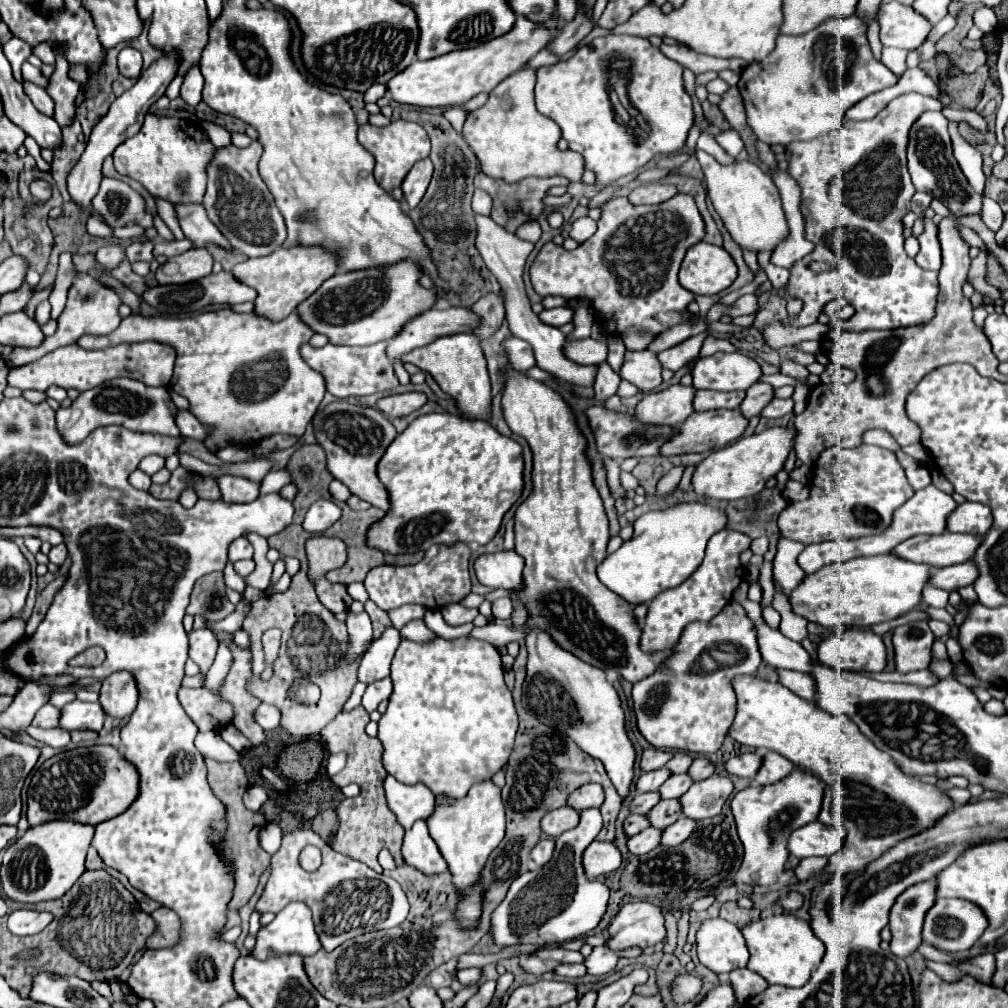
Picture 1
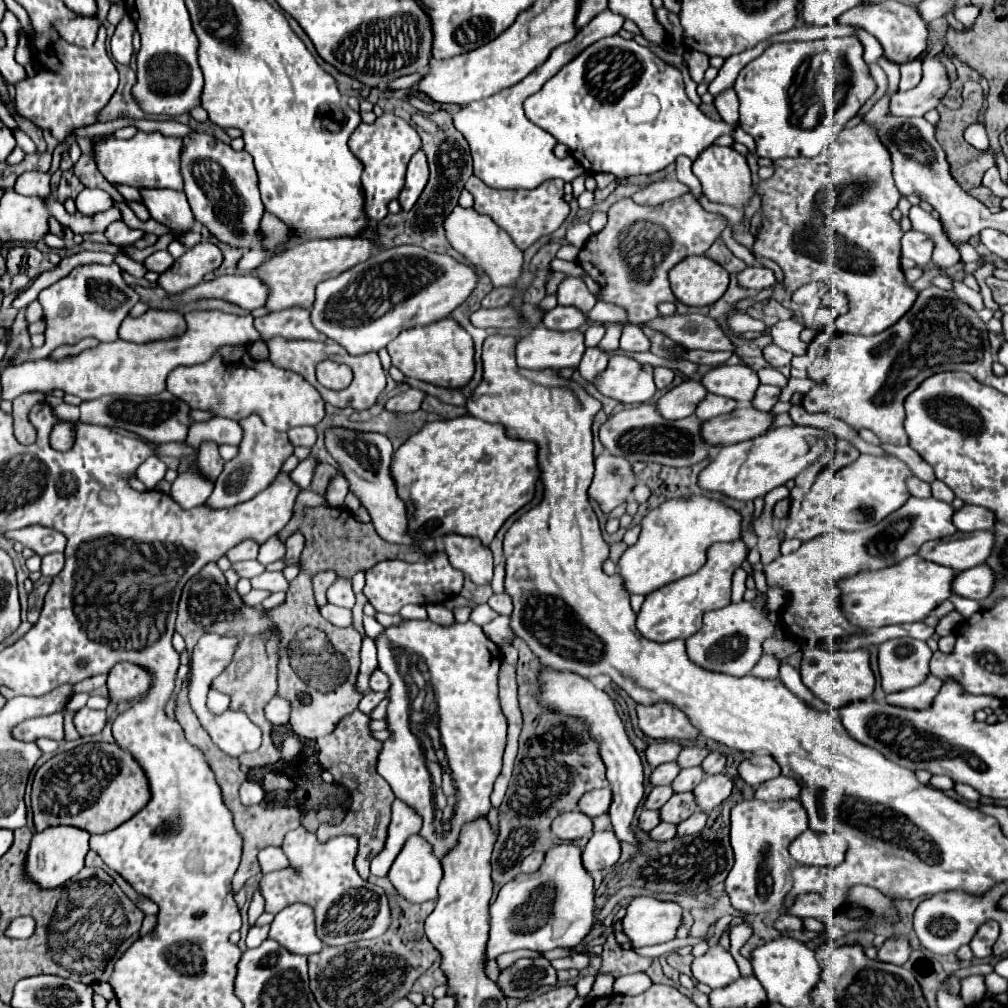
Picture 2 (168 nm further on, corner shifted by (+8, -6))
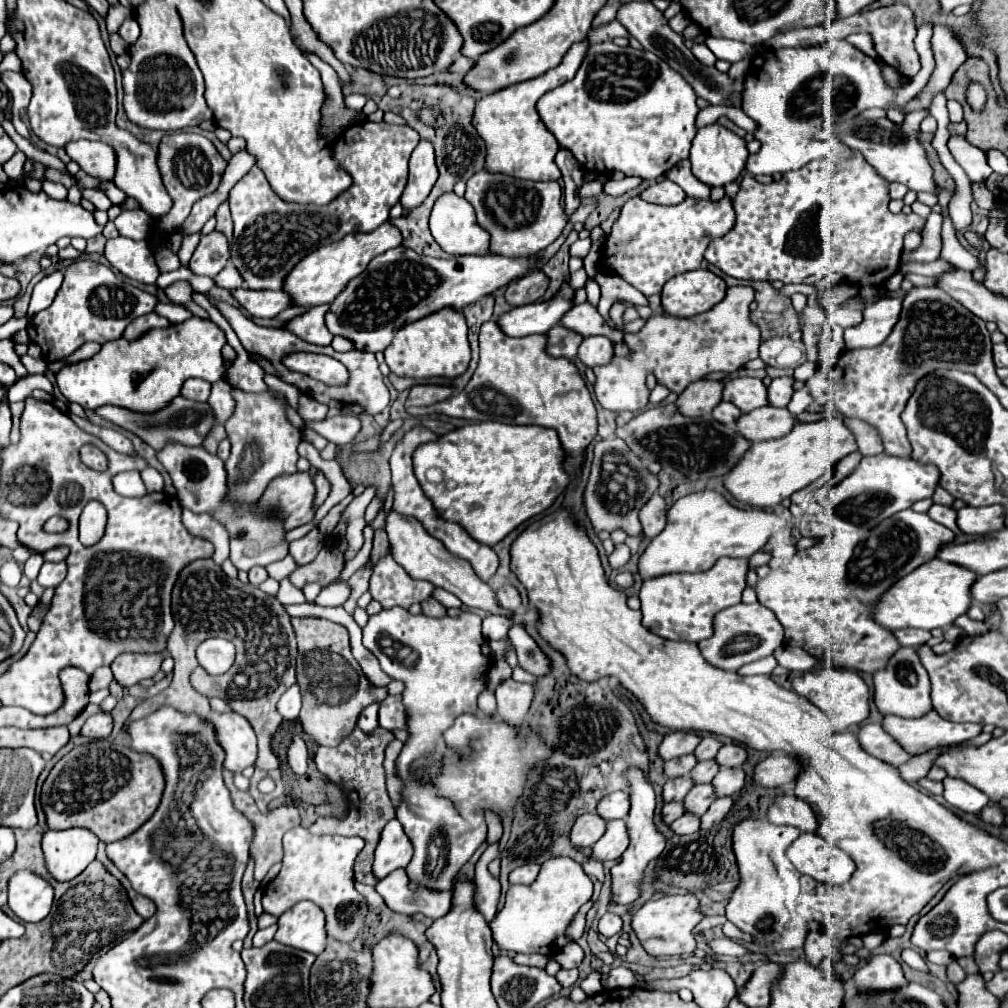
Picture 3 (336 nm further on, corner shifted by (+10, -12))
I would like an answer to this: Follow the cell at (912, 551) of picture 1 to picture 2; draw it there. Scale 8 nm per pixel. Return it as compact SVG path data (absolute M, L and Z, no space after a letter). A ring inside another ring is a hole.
M957 531L950 537L924 542L924 546L920 546L918 550L918 556L940 566L948 566L956 572L962 572L978 564L984 564L984 560L990 556L992 544L992 531Z

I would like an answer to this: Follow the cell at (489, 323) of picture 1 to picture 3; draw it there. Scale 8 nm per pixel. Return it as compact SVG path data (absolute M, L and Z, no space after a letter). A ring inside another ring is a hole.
M532 272L528 276L524 276L522 280L516 280L514 284L510 284L506 288L506 300L512 306L524 306L524 304L532 304L536 300L540 300L544 296L544 292L548 290L548 276L544 272Z

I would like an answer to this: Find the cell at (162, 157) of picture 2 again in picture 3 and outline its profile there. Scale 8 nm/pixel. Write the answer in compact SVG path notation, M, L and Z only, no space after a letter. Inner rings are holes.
M78 140L74 144L66 144L66 154L74 160L86 174L98 180L112 180L116 170L116 156L110 146L104 142L86 142Z

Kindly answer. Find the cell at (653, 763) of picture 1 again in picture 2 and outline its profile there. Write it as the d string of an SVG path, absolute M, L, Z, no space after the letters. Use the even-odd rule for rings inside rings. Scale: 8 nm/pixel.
M654 742L646 748L646 760L652 768L676 760L682 746L678 742Z

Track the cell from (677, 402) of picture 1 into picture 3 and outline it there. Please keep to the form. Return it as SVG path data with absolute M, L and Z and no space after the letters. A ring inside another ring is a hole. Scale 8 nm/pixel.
M698 380L692 382L676 400L676 406L684 416L704 416L722 402L724 382L720 380Z

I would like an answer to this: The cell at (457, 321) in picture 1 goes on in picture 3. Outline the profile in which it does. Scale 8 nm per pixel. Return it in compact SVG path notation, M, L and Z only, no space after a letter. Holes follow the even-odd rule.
M564 284L558 290L558 294L546 302L520 306L502 314L500 324L508 336L546 334L574 306L572 300L574 300L574 288Z

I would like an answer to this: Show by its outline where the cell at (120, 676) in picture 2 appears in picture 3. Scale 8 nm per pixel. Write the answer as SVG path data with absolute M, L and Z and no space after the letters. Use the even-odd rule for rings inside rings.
M124 652L112 662L114 678L124 686L130 688L138 684L142 678L152 678L164 660L164 652L156 654L136 654L136 652Z

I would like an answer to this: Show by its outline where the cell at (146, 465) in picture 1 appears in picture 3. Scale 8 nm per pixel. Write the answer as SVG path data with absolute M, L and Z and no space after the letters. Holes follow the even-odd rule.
M146 466L146 468L140 472L140 476L142 476L142 480L144 480L148 492L162 492L162 488L164 488L164 480L162 480L162 476L160 476L158 470Z

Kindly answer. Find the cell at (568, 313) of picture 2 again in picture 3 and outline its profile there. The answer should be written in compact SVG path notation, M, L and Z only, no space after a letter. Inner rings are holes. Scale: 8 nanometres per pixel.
M590 302L584 304L576 304L560 322L564 328L578 332L580 336L594 336L594 334L602 334L608 336L612 342L622 342L624 332L622 330L612 330L602 316L598 314L598 308L592 306Z

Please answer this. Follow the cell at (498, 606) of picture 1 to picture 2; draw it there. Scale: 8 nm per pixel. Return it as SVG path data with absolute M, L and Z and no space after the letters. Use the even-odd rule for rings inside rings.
M494 594L490 600L488 600L488 606L500 614L500 616L508 616L512 612L512 600L508 594Z

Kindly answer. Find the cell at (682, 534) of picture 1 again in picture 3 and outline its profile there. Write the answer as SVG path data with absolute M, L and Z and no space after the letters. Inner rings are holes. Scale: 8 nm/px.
M700 490L680 498L668 512L666 528L648 544L640 556L638 572L642 578L652 578L670 572L702 572L716 564L722 556L750 558L762 550L768 538L780 530L780 520L774 512L732 506L722 494L714 490Z

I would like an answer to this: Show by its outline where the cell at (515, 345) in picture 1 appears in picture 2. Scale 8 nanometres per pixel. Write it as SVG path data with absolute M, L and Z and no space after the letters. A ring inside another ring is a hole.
M542 324L534 328L534 332L528 338L522 338L516 346L516 364L520 368L528 368L528 370L562 370L562 368L572 368L576 370L580 364L580 358L584 356L584 348L594 348L598 346L598 342L604 338L606 328L602 324L592 324L586 334L580 334L578 330L574 332L556 332L556 330L548 330Z

